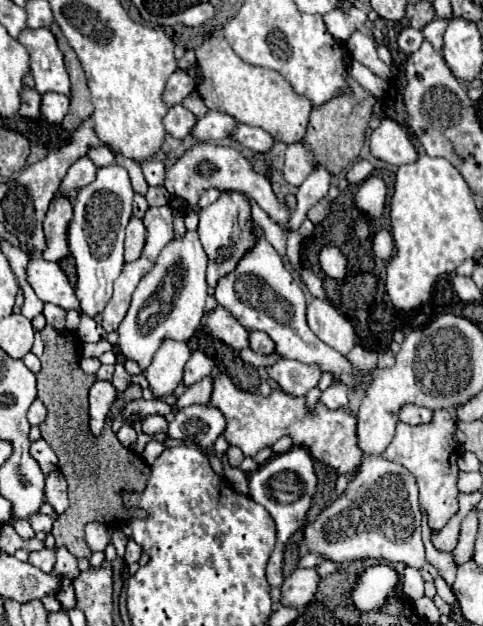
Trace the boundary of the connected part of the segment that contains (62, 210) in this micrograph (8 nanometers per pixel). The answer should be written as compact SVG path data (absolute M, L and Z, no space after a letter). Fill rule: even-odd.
M54 198L46 218L44 218L44 234L46 248L42 258L48 262L60 262L68 250L68 226L72 222L72 204L64 198Z

